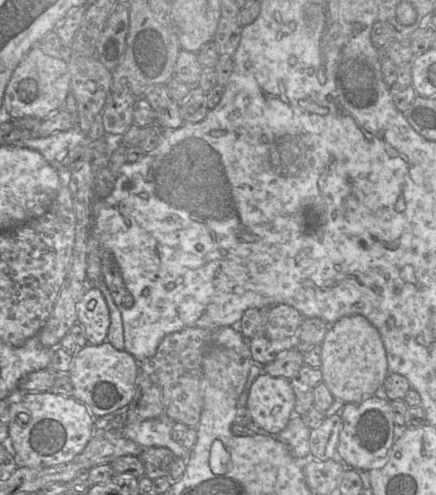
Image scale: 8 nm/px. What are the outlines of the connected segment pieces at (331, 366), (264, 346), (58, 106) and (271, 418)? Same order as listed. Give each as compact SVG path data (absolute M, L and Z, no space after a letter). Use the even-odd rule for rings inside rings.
M363 315L345 316L330 325L321 343L323 383L336 400L359 403L374 396L389 374L384 343L377 328Z
M290 305L270 307L267 321L248 340L254 363L264 366L280 353L295 349L303 319L304 316Z
M37 46L29 49L13 71L3 97L3 109L13 119L36 117L42 120L63 109L70 92L70 72L66 58L45 54Z
M262 372L250 388L247 409L262 430L278 435L294 415L295 400L290 380Z

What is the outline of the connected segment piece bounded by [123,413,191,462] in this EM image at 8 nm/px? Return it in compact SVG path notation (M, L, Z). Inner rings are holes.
M165 413L155 419L144 420L123 428L123 436L143 447L165 447L176 457L188 461L191 451L171 437L174 421Z

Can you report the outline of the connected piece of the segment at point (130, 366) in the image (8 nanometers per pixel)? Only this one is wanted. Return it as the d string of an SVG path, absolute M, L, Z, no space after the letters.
M107 340L99 345L89 343L73 355L68 371L73 385L73 397L84 402L95 417L101 417L126 407L136 392L139 362L127 351L117 350Z

